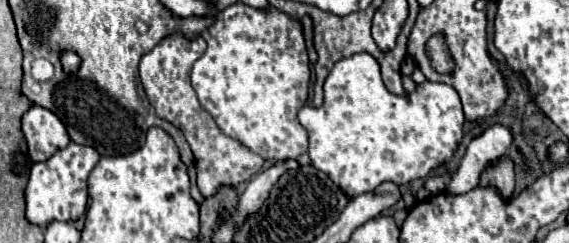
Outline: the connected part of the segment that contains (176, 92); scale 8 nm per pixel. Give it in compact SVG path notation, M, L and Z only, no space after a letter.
M174 33L161 39L157 47L153 47L147 55L141 57L139 63L139 77L141 85L145 89L145 95L149 103L155 107L157 115L175 127L179 127L193 151L195 157L195 169L197 169L197 187L203 197L213 197L219 187L239 187L241 183L247 183L251 177L255 177L261 167L263 159L245 149L239 141L233 141L231 137L225 137L221 129L217 129L215 121L201 109L197 95L191 87L190 73L193 63L199 59L207 47L206 41L199 36L193 41L185 39L183 35Z

